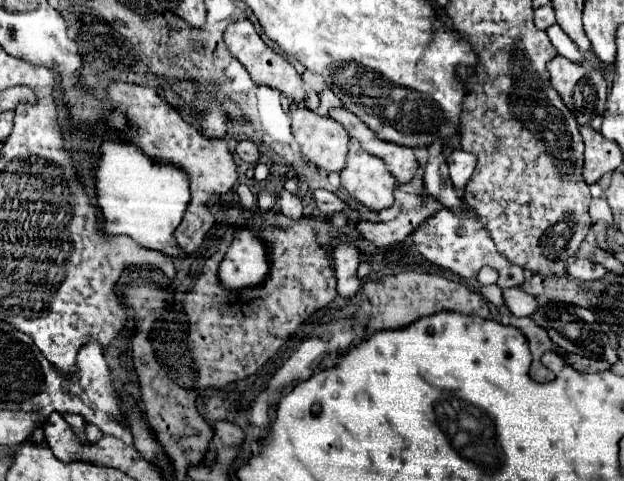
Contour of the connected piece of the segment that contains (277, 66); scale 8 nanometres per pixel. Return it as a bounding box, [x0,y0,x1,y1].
[224,19,306,103]

